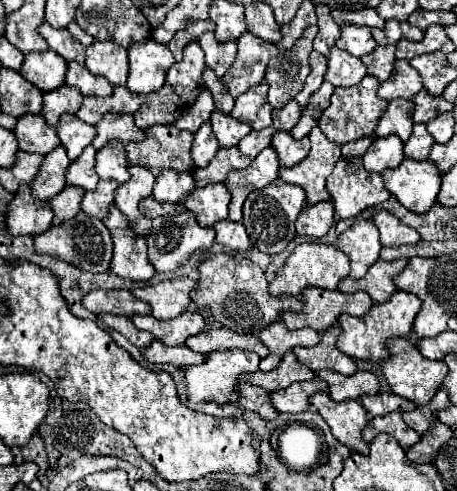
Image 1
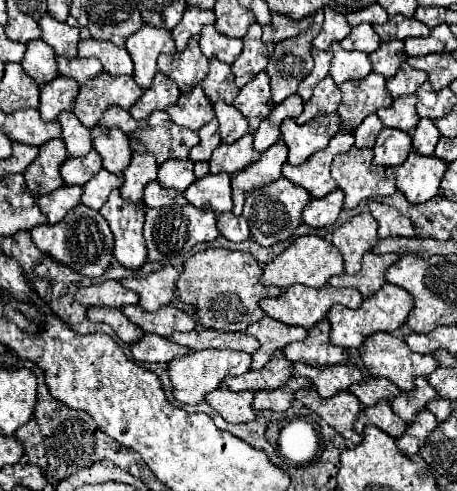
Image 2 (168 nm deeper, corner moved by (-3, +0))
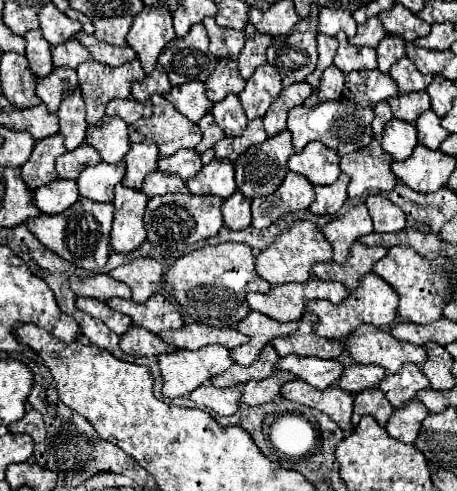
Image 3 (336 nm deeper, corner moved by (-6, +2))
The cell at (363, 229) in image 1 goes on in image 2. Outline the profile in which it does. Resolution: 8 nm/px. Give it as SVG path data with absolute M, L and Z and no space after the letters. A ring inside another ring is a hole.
M359 213L333 231L333 245L341 251L345 273L361 271L361 259L377 245L377 221L369 213Z

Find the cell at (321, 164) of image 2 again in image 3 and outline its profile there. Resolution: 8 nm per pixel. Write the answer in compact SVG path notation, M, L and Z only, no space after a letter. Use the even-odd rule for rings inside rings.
M320 141L308 143L300 153L292 153L288 169L304 175L312 185L330 185L340 175L340 157Z

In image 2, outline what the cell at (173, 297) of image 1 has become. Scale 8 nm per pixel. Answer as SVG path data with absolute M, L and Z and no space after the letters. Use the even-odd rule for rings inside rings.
M163 267L149 277L127 277L121 279L121 285L135 291L139 295L139 305L145 311L157 311L165 305L173 303L177 279L181 275L181 267Z

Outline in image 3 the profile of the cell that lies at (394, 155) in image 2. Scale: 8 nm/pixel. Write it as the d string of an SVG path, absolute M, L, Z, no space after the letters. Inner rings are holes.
M390 119L382 133L382 147L392 155L394 161L404 161L412 155L412 149L418 145L414 123L404 123L400 119Z

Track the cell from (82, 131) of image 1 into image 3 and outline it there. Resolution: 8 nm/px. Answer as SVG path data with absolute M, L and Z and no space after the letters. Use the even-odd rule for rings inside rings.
M80 85L76 89L64 91L64 99L62 99L62 105L56 115L60 119L60 133L64 135L66 149L72 151L78 145L82 145L88 123L86 123L86 109L84 109Z

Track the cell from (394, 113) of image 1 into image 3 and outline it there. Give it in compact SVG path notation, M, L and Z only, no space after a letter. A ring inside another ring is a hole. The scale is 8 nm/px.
M414 91L414 93L404 93L388 99L390 109L396 119L414 123L422 111L430 109L430 97L426 91Z

